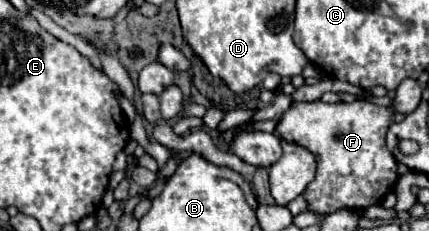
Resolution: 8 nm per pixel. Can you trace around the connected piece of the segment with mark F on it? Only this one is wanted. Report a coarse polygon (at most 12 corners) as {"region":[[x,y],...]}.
{"region":[[292,103],[278,131],[316,155],[308,211],[364,211],[398,183],[394,107]]}

